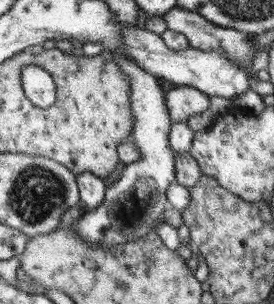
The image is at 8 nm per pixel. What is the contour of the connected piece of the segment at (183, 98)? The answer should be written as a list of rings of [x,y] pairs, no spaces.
[[[189,86],[166,87],[165,106],[171,122],[185,122],[209,107],[210,96]]]

